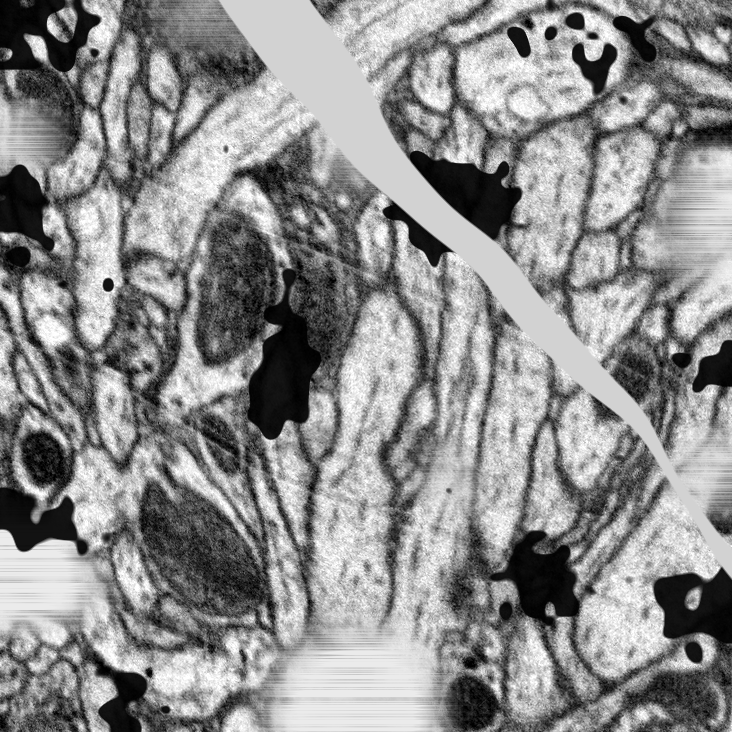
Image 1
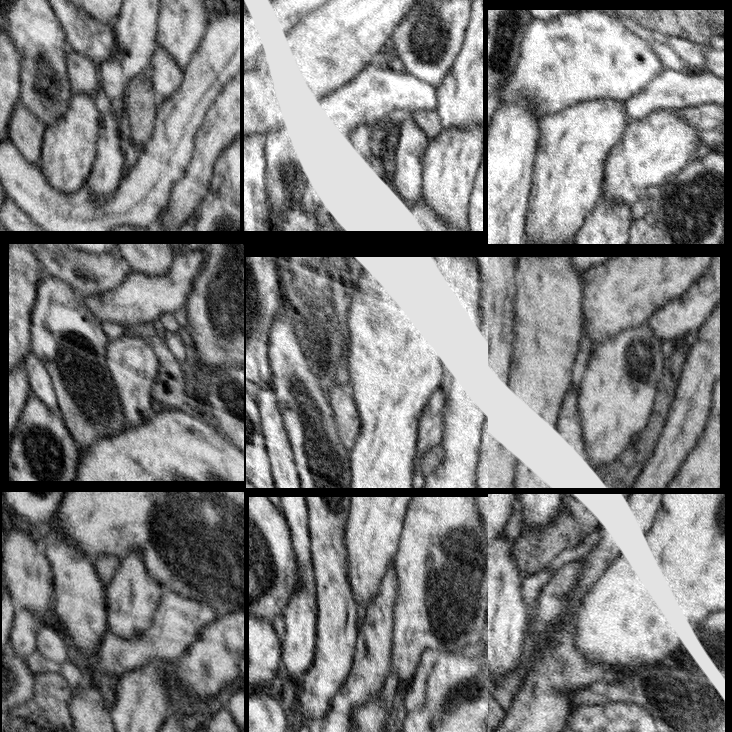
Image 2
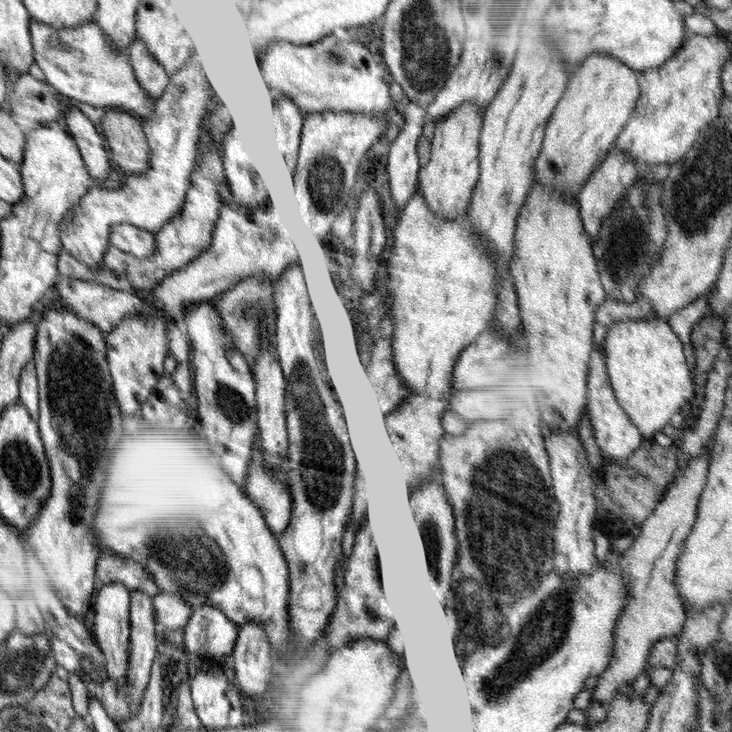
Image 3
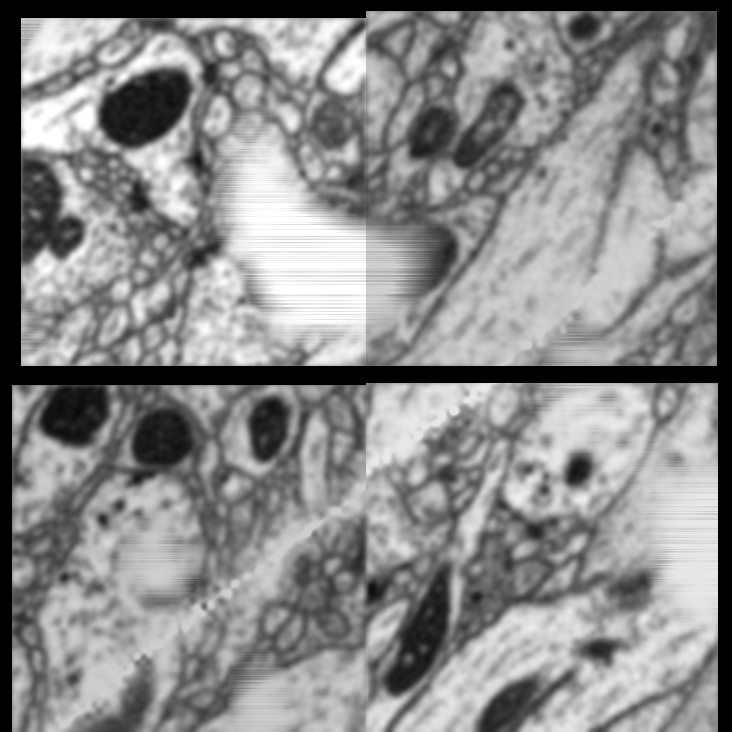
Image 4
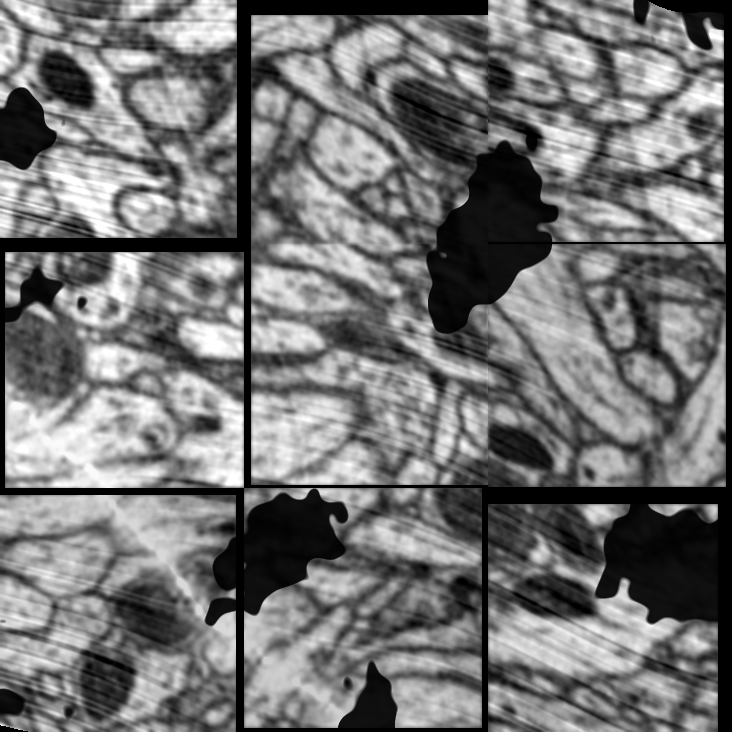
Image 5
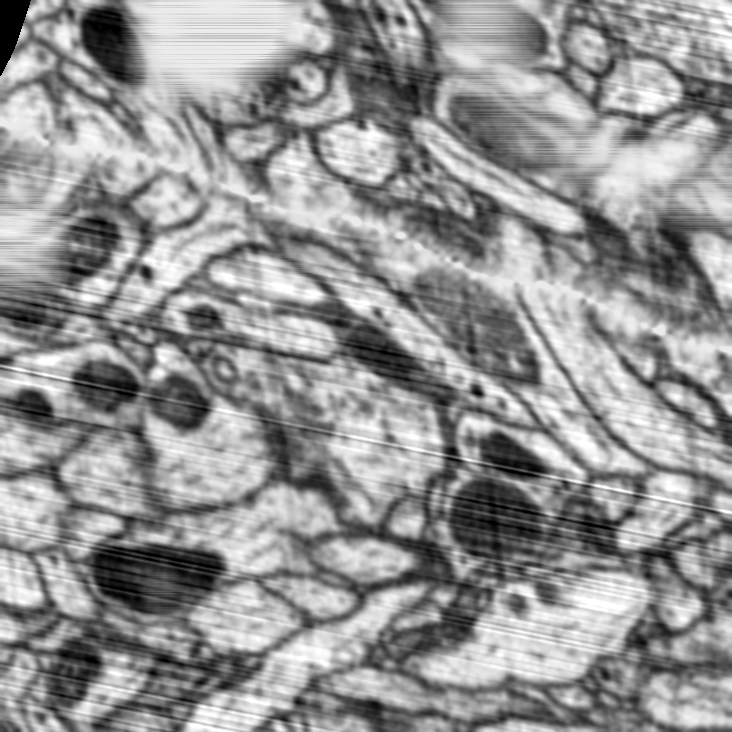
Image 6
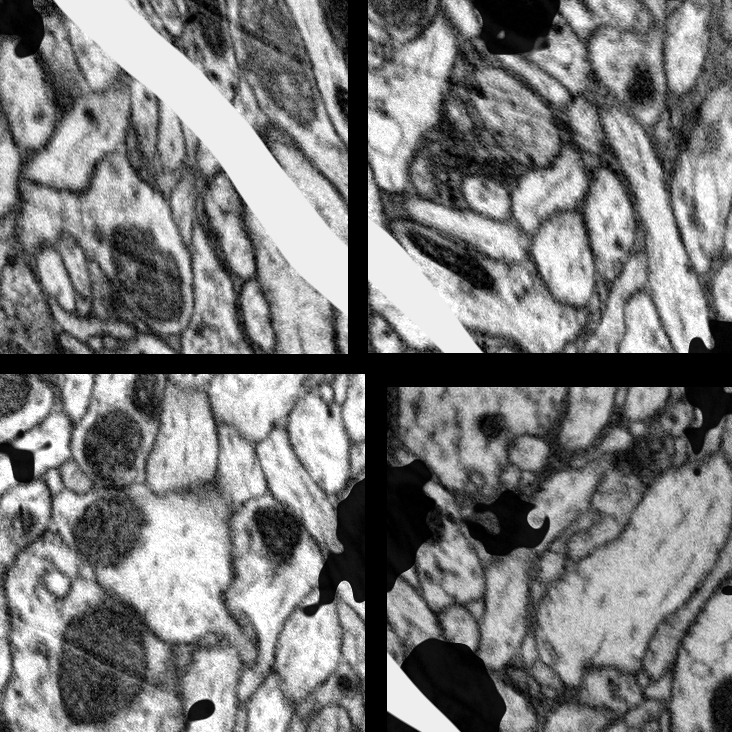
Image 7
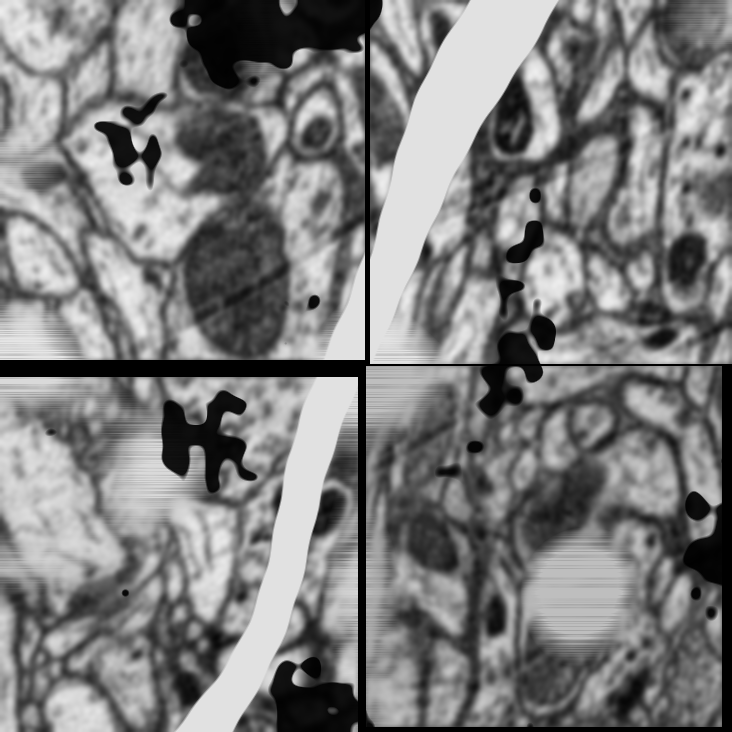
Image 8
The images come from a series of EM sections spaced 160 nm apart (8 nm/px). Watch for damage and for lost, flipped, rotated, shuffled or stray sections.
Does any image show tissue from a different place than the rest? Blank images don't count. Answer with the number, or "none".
4

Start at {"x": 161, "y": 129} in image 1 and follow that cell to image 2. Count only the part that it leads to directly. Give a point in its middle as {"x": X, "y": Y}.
{"x": 166, "y": 78}

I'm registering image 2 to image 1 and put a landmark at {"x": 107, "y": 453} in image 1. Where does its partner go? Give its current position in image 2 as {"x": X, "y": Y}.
{"x": 117, "y": 443}

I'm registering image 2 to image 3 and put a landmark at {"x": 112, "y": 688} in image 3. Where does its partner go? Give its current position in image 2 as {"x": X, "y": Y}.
{"x": 122, "y": 685}

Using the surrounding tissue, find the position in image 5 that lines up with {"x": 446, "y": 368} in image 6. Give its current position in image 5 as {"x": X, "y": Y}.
{"x": 435, "y": 348}

